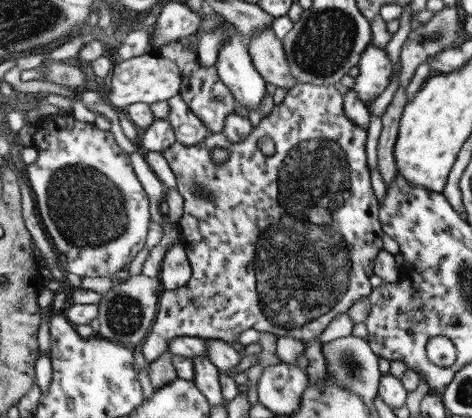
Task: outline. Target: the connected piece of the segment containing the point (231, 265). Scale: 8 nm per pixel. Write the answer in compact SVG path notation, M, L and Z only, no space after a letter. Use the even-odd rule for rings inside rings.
M299 83L293 89L289 89L282 102L274 106L271 112L262 117L259 123L237 143L231 143L221 132L209 134L194 146L184 146L174 141L162 156L167 161L175 177L176 189L182 197L182 216L177 222L178 239L183 246L187 261L190 263L190 278L182 288L174 290L163 289L158 297L157 313L154 322L151 324L150 332L138 346L145 359L145 363L155 361L164 351L167 342L172 337L187 336L201 339L218 339L231 345L237 341L239 333L244 329L255 329L272 333L276 337L292 337L300 339L305 343L303 353L308 359L306 376L310 383L320 385L320 379L326 377L326 369L321 351L321 342L318 335L327 327L331 319L346 313L349 307L358 299L369 295L372 287L369 285L369 277L373 275L373 261L381 247L381 236L383 230L378 220L378 202L375 200L373 189L370 183L370 173L367 170L367 159L365 159L365 137L366 129L360 125L351 123L343 113L342 97L333 86L315 86L309 83ZM261 136L269 136L274 143L273 155L263 155L256 148L256 143ZM213 147L226 149L229 157L221 166L213 164L209 156ZM194 185L198 185L200 191L208 193L202 196L199 192L194 193Z

